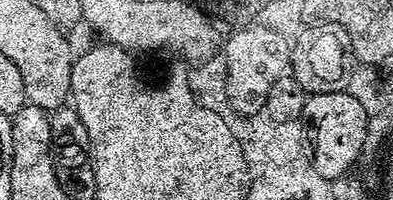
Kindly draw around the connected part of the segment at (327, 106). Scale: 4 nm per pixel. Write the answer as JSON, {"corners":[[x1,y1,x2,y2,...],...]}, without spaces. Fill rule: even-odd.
{"corners":[[349,90,341,92,316,92,306,97,302,111,304,128,308,133,308,155,310,165,323,178,333,182,338,176,345,176,353,164,359,163,361,148,368,134,370,120,364,106]]}

